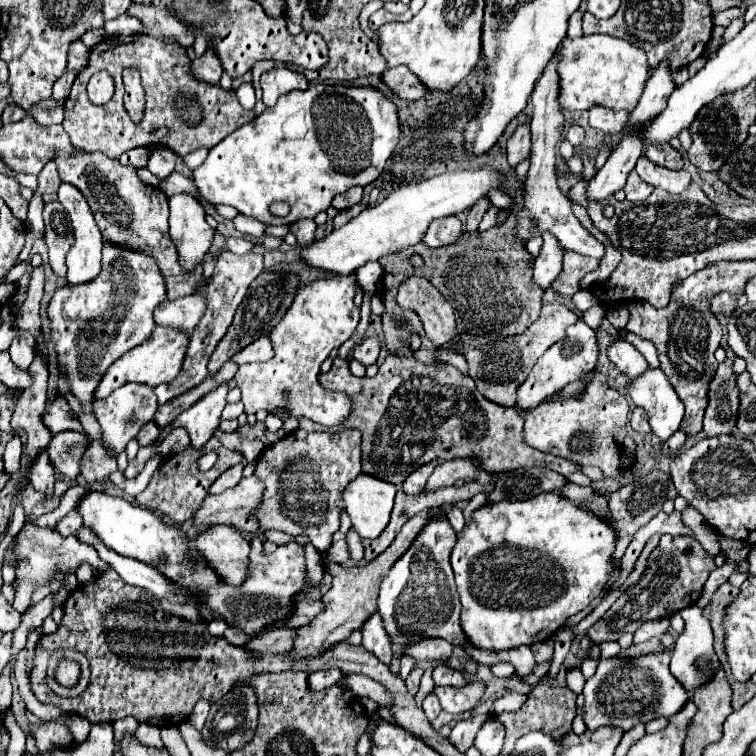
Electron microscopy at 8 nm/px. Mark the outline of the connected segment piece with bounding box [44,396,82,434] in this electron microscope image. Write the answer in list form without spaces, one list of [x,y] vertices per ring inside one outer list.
[[[60,396],[56,398],[56,402],[52,406],[46,408],[44,418],[46,418],[46,426],[50,428],[52,434],[58,434],[62,430],[78,430],[78,432],[82,432],[80,422],[74,420],[74,418],[70,418],[68,404]]]

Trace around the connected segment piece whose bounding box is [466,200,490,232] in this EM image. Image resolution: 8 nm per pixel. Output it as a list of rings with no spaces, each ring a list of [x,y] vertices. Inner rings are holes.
[[[484,200],[482,204],[476,204],[472,210],[468,210],[468,214],[466,214],[466,230],[468,232],[474,232],[478,228],[478,224],[480,224],[480,220],[488,208],[490,208],[490,202]]]

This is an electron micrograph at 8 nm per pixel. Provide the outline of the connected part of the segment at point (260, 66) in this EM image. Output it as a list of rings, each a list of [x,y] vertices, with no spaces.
[[[261,60],[252,67],[252,84],[254,84],[255,96],[257,100],[262,99],[262,92],[260,88],[260,78],[264,72],[275,67],[275,63],[271,60]]]

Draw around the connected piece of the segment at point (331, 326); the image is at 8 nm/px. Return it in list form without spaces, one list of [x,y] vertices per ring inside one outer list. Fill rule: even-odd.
[[[356,272],[316,278],[298,290],[294,306],[290,306],[286,316],[270,332],[274,358],[260,364],[244,364],[236,374],[246,414],[256,414],[258,410],[270,412],[278,406],[286,406],[292,416],[306,416],[322,426],[338,426],[348,418],[352,410],[350,400],[340,392],[326,392],[318,384],[318,370],[320,364],[328,358],[330,350],[338,348],[354,334],[354,328],[360,320],[360,310],[354,304],[358,290],[360,284],[356,280]],[[284,390],[290,390],[288,402],[282,398]]]

